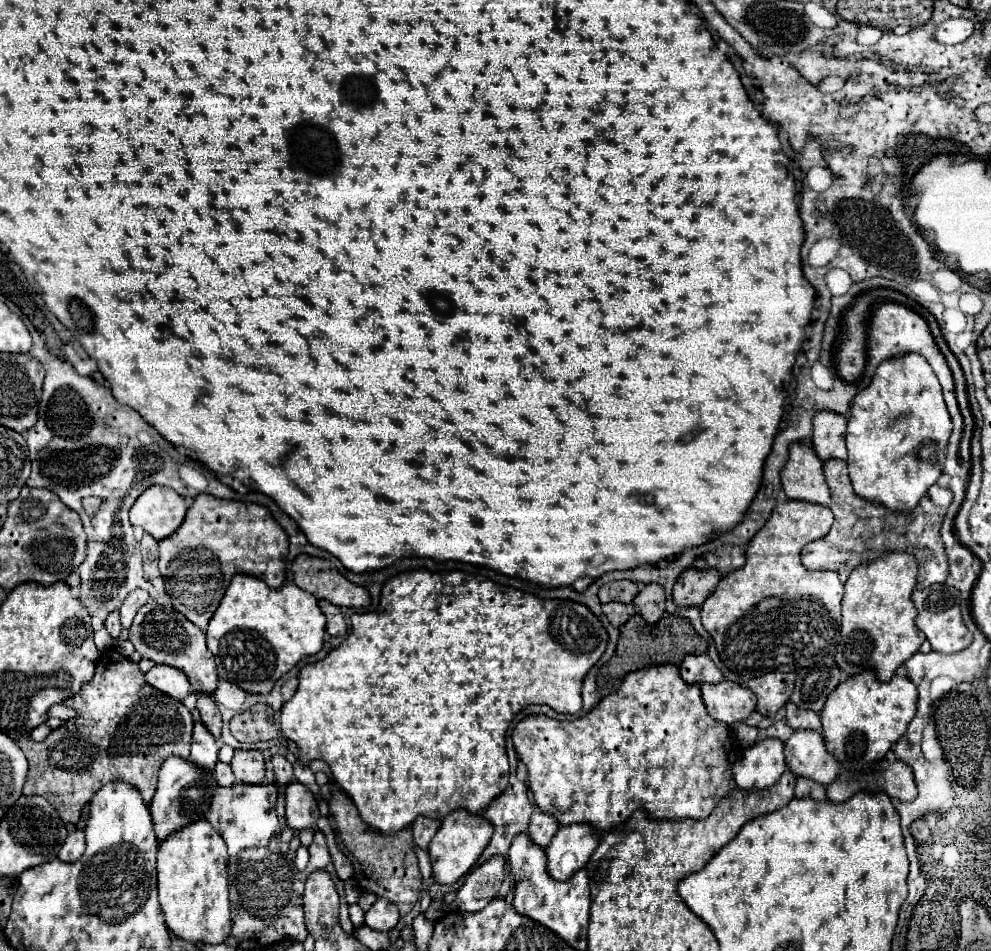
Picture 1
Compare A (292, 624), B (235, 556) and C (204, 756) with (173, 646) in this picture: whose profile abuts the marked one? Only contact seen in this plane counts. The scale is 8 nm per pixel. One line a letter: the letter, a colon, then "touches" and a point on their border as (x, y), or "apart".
A: touches (211, 654)
B: touches (186, 617)
C: apart

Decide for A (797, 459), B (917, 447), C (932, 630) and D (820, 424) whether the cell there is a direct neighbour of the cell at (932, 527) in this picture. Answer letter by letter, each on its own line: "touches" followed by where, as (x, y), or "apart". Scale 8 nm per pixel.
A: touches (827, 484)
B: touches (879, 504)
C: touches (930, 585)
D: touches (833, 460)

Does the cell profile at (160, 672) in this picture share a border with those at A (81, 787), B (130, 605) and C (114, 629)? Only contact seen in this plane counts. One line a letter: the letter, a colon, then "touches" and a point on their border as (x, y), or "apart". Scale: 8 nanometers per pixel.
A: touches (159, 690)
B: apart
C: apart

